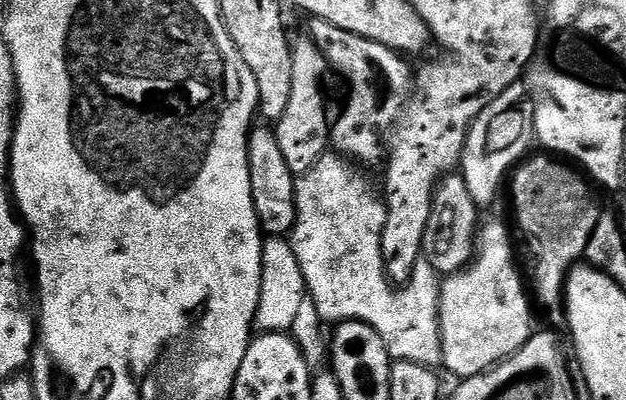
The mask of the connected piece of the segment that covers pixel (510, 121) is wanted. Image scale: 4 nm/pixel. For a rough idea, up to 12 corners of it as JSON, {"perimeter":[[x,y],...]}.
{"perimeter":[[518,81],[470,124],[460,161],[479,209],[531,151],[537,101]]}

